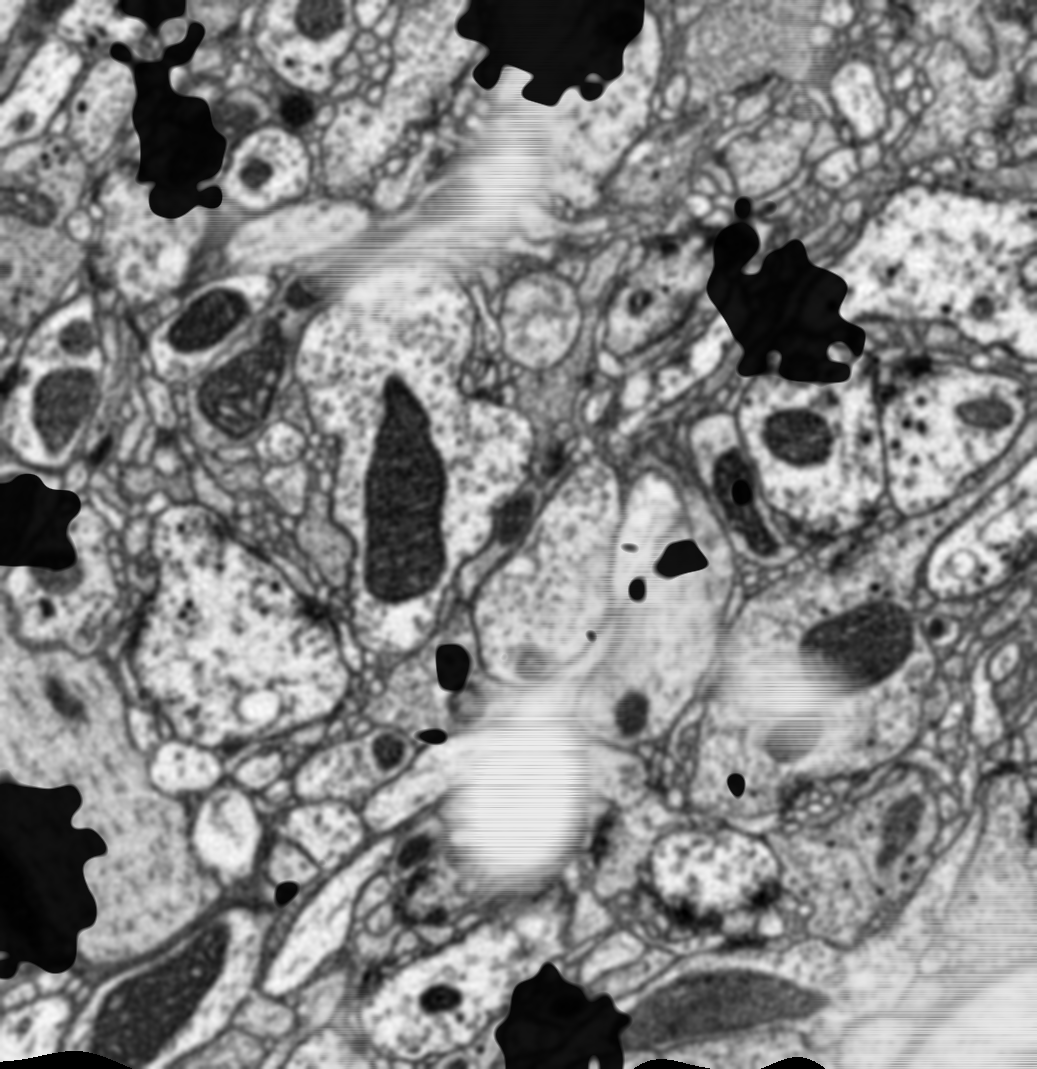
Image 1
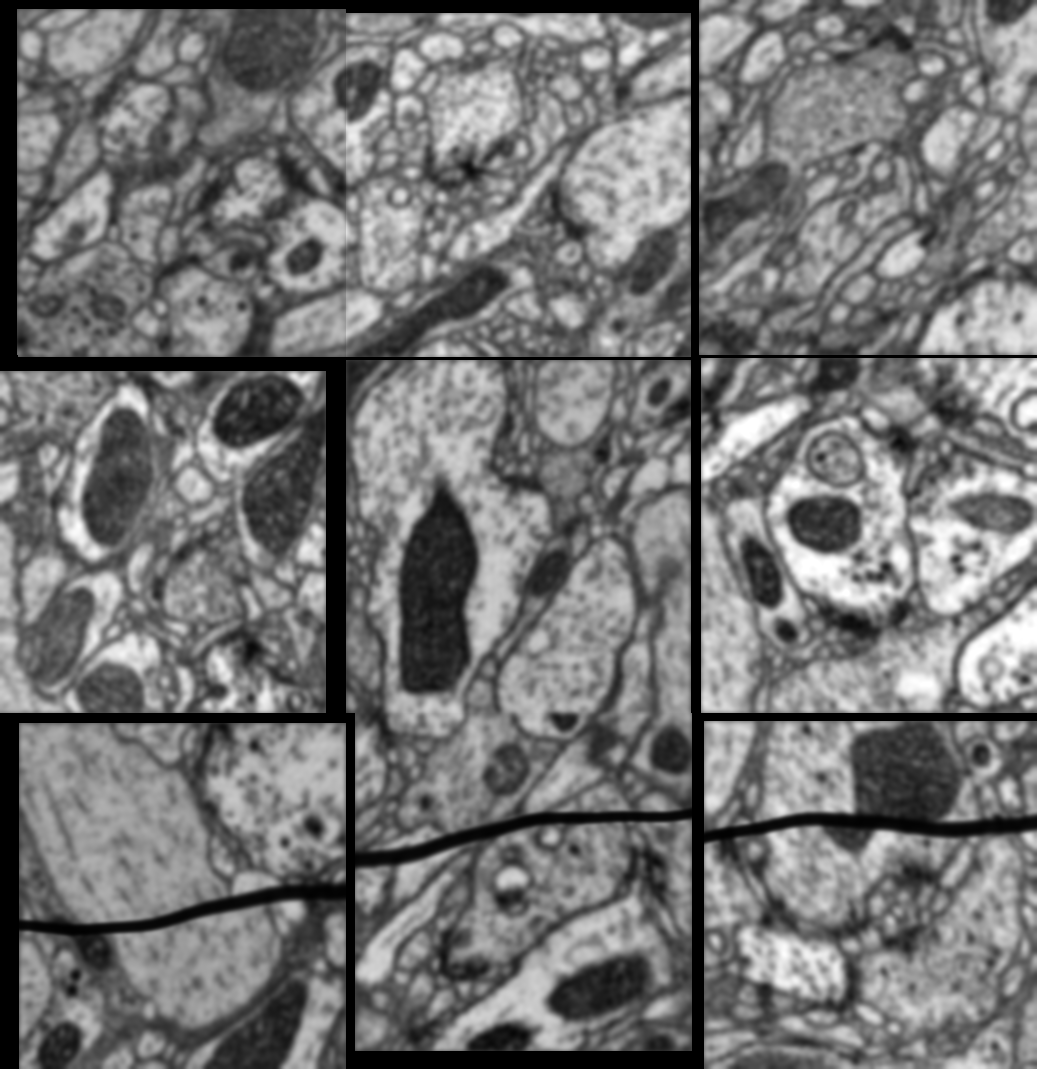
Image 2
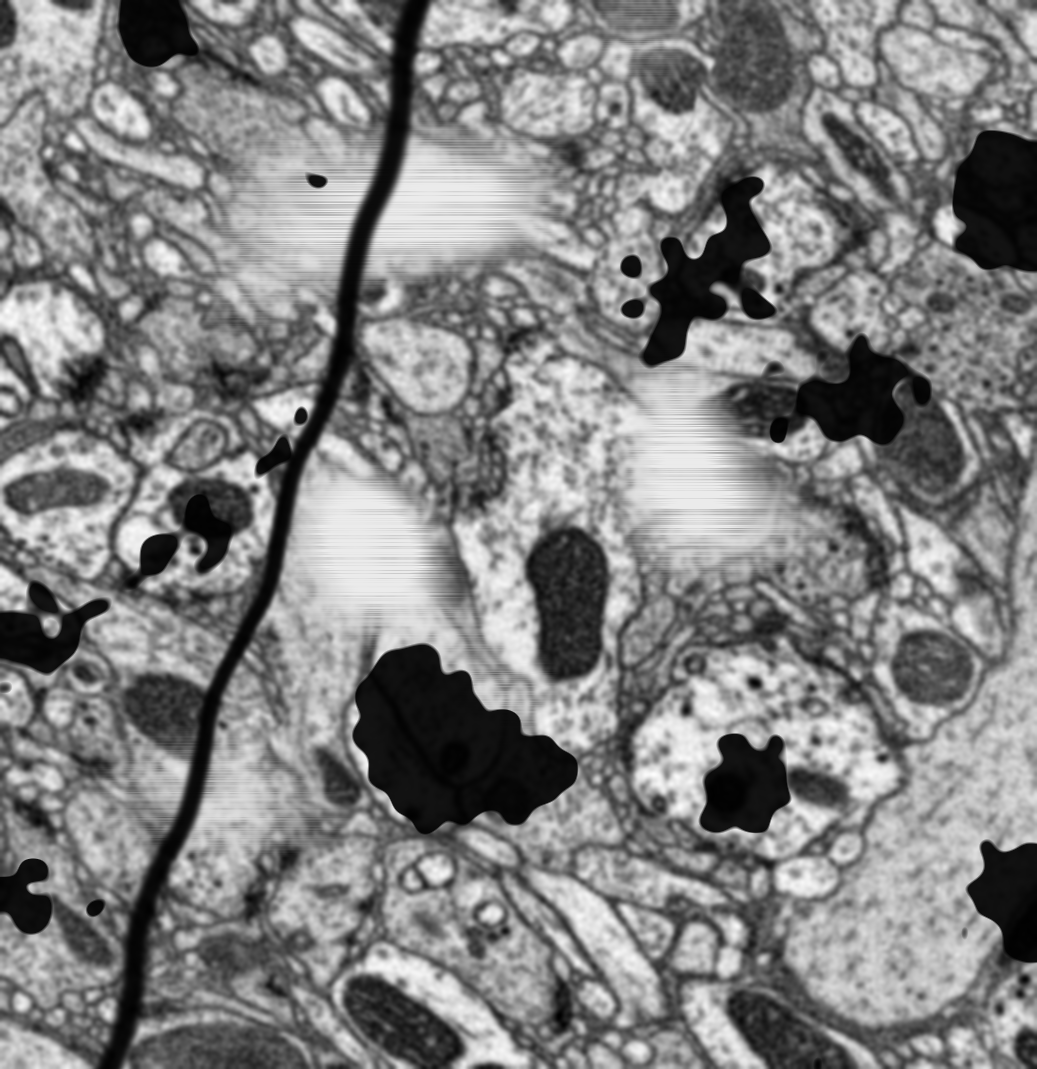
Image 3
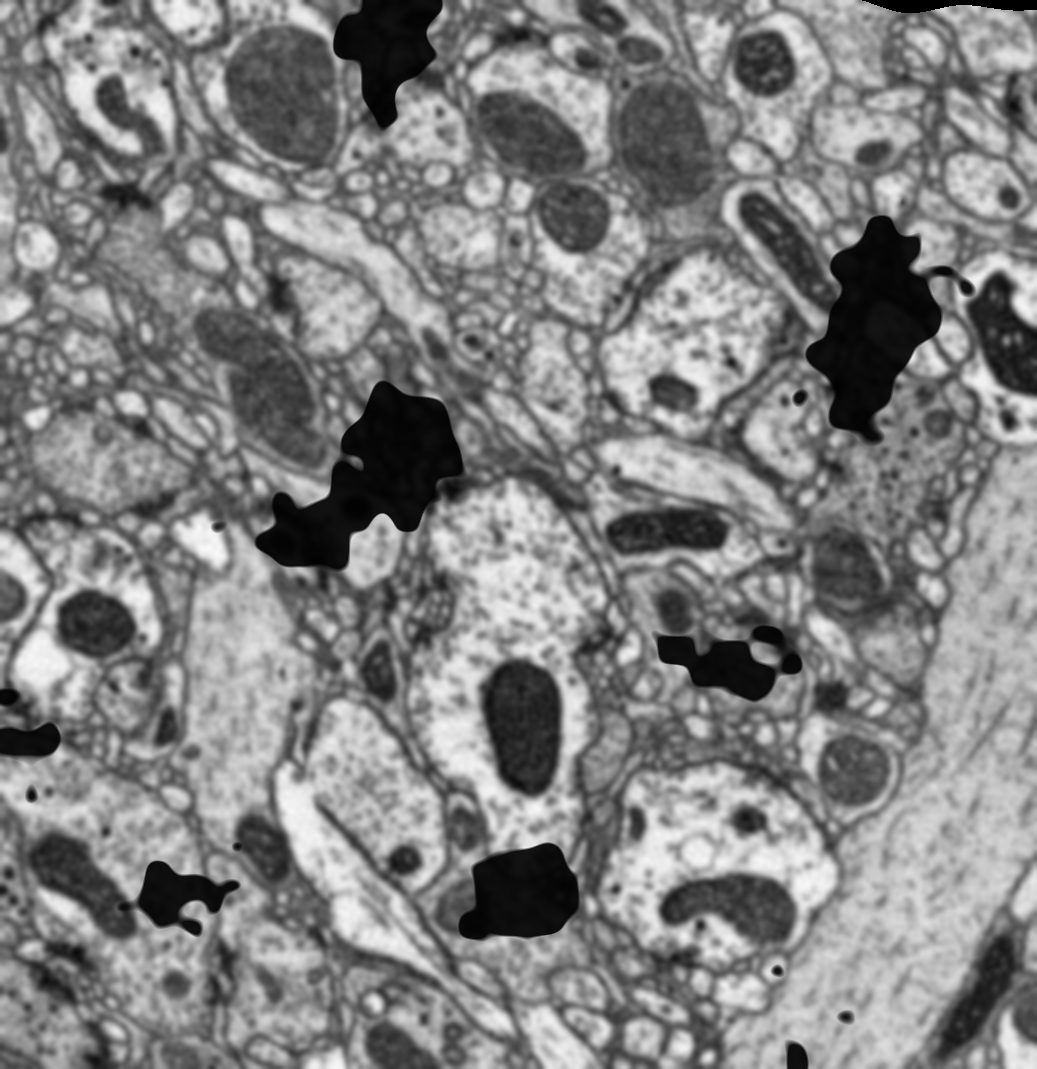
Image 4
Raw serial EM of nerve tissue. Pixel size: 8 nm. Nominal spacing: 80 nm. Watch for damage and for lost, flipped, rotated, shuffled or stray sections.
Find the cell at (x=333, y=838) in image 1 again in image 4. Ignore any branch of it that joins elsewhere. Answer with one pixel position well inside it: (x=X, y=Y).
(x=598, y=1030)

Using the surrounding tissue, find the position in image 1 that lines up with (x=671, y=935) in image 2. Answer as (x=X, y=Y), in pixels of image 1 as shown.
(x=605, y=895)

